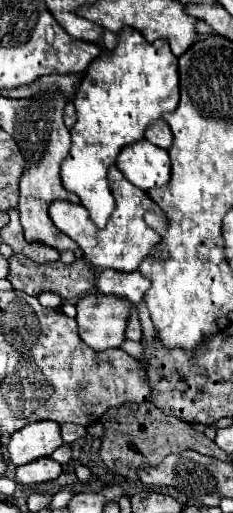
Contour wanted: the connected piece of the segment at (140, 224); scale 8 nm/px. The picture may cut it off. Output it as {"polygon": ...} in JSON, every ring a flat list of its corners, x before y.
{"polygon":[[117,166,109,168,109,186,111,186,111,194,115,198,115,210,103,230,99,230,91,222,89,212,84,206,67,202,67,200,55,200,53,204,49,204,49,216,61,232,65,232,69,238,73,238,77,242,77,246,83,250,85,258,93,266,113,268,119,272,133,272,139,268,139,264,145,260,145,256,151,252,151,248,161,240,161,236,145,224,143,214,147,210,151,210,151,212,161,212,161,210,147,196,147,192,129,184,129,180,117,170]]}

